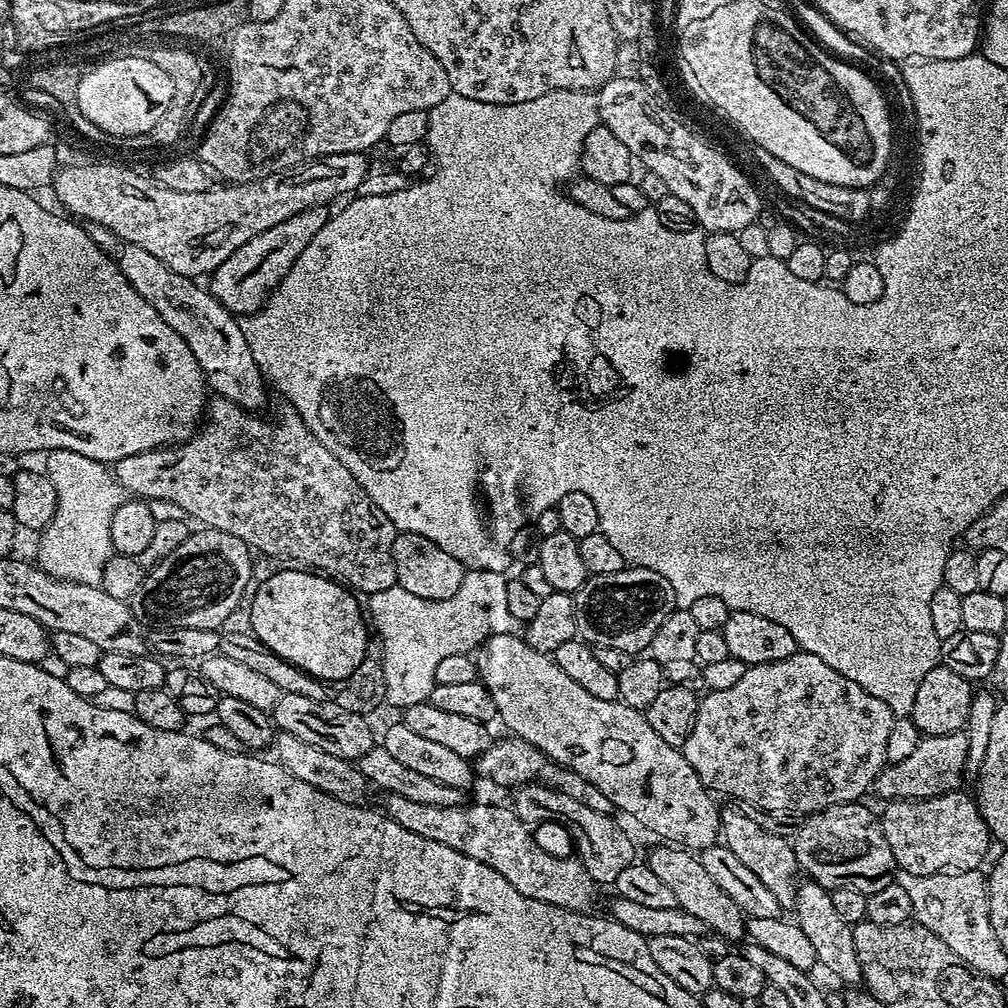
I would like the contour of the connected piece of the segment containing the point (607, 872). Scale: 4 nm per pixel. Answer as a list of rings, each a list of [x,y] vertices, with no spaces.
[[[539,783],[521,784],[510,799],[511,807],[516,809],[518,818],[522,818],[529,826],[536,826],[539,820],[561,820],[568,827],[572,840],[576,843],[575,855],[582,866],[595,880],[597,885],[615,885],[618,874],[626,870],[637,859],[636,848],[632,840],[619,828],[613,817],[598,814],[598,810],[590,810],[590,806],[582,806],[582,802],[574,802],[570,794],[562,794],[553,788],[545,788]]]

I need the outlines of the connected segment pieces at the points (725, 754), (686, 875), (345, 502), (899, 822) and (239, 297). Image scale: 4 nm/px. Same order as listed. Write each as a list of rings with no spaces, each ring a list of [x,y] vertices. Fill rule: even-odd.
[[[797,650],[794,654],[790,654],[790,658],[782,658],[778,662],[766,662],[745,667],[742,679],[737,684],[728,687],[727,690],[708,692],[705,697],[700,700],[694,718],[694,730],[690,730],[682,751],[686,762],[690,762],[690,766],[698,773],[705,788],[713,794],[721,792],[724,796],[733,796],[736,799],[733,801],[740,804],[753,804],[762,810],[771,812],[811,814],[835,804],[859,801],[862,797],[860,795],[867,788],[869,791],[875,785],[877,774],[886,766],[886,741],[890,739],[890,730],[894,723],[890,706],[886,706],[886,702],[882,702],[882,698],[874,698],[874,694],[866,694],[866,690],[862,690],[862,686],[858,686],[858,682],[850,682],[850,678],[838,674],[838,670],[834,670],[834,666],[826,666],[826,662],[822,662],[822,658],[809,652]]]
[[[660,846],[646,857],[650,870],[662,883],[674,893],[676,907],[686,910],[686,914],[694,914],[700,919],[709,933],[723,938],[725,941],[743,941],[746,936],[746,917],[742,909],[706,874],[699,855],[679,846]]]
[[[229,400],[213,401],[207,405],[206,419],[190,439],[115,461],[114,475],[121,489],[145,502],[174,502],[182,506],[185,517],[196,519],[197,525],[234,534],[257,553],[297,560],[297,565],[307,566],[357,593],[371,594],[396,586],[396,527],[366,494],[358,478],[310,434],[299,416],[288,414],[285,420],[271,424],[255,411]]]
[[[964,790],[947,792],[925,800],[894,800],[883,805],[884,812],[879,817],[881,828],[890,842],[896,868],[916,875],[930,875],[935,872],[965,872],[983,865],[984,855],[990,845],[990,833],[980,813],[980,805],[964,793]]]
[[[319,204],[302,210],[302,214],[294,214],[294,218],[286,218],[286,222],[278,222],[278,226],[270,226],[270,230],[262,230],[254,238],[247,240],[222,266],[218,266],[210,274],[206,287],[214,299],[222,302],[226,310],[230,310],[237,317],[243,318],[252,315],[272,295],[272,291],[286,278],[290,266],[298,260],[298,254],[310,246],[310,238],[326,226],[330,215],[329,205]]]

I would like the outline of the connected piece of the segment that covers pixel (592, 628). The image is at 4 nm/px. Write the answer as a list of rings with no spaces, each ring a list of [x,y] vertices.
[[[625,566],[622,570],[618,570],[618,574],[589,575],[587,582],[574,594],[576,636],[585,644],[614,646],[614,650],[640,654],[648,649],[654,634],[658,634],[658,626],[662,626],[662,622],[666,622],[666,618],[675,608],[674,586],[670,586],[670,582],[666,582],[666,578],[662,578],[662,574],[654,574],[654,570]]]

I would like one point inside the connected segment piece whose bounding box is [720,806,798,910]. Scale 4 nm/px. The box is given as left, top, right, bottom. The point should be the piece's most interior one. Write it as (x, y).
(771, 857)

